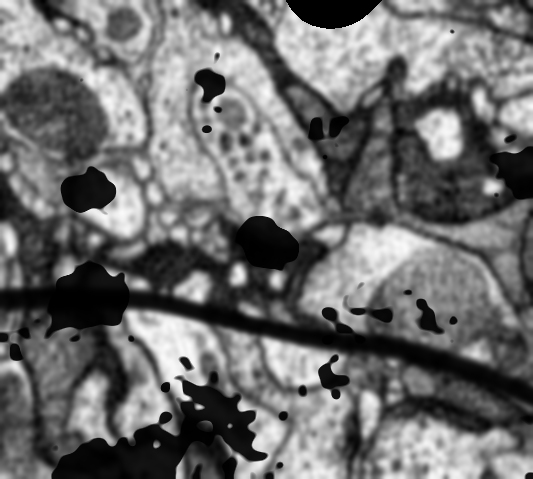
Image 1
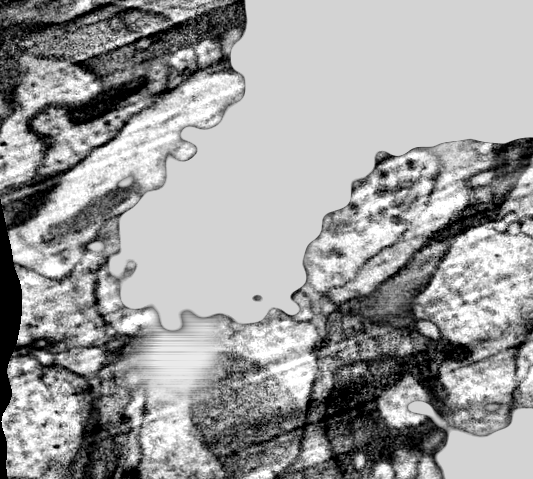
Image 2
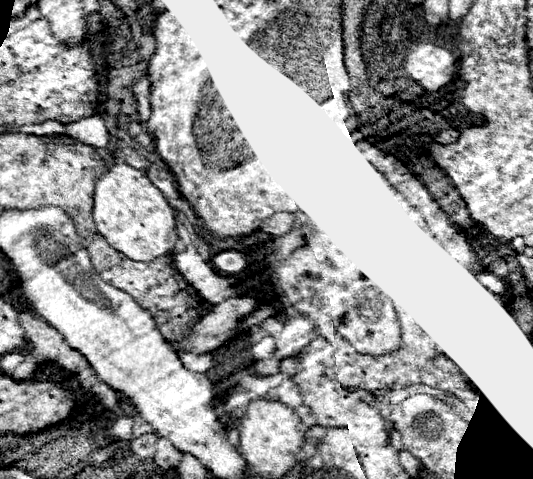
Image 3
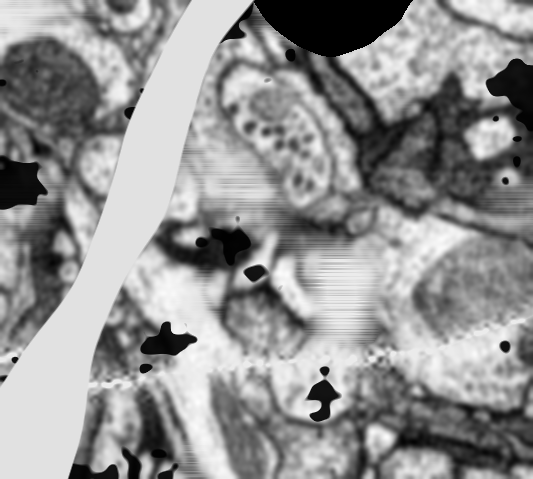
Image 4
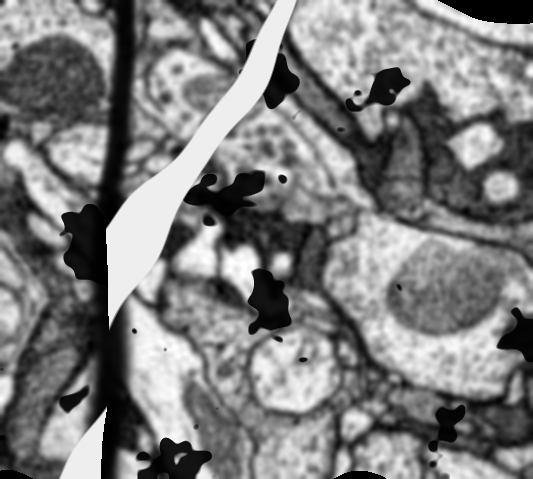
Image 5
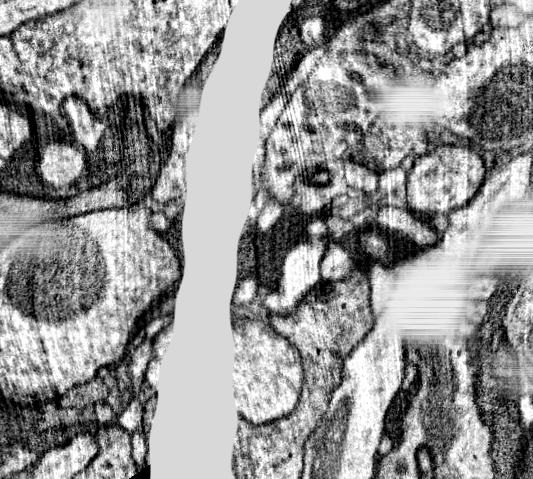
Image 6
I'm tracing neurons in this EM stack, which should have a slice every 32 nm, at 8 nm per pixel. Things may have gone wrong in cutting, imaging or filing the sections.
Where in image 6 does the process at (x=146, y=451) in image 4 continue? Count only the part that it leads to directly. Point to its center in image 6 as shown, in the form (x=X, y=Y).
(x=425, y=460)

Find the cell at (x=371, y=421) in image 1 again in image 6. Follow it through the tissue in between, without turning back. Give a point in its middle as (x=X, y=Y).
(x=133, y=417)

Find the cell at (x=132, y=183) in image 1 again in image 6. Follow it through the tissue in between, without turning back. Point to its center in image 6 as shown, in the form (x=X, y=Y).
(x=444, y=182)

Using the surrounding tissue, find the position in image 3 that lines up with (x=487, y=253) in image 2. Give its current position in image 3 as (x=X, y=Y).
(x=508, y=213)

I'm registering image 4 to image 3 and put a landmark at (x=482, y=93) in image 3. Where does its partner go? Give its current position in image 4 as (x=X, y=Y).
(x=481, y=80)

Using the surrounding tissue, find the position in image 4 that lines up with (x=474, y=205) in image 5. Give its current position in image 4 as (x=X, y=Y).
(x=481, y=196)

